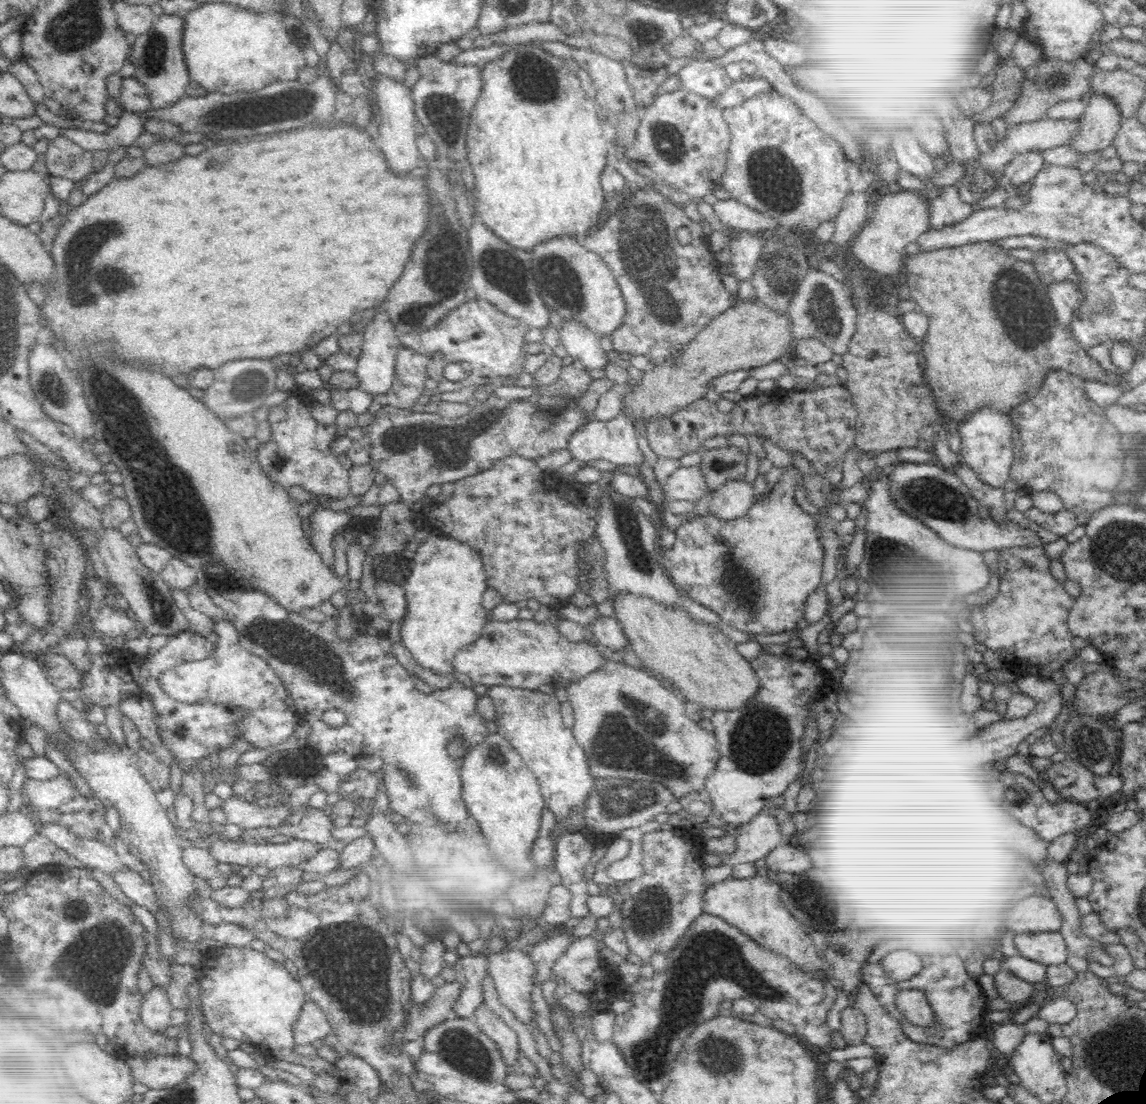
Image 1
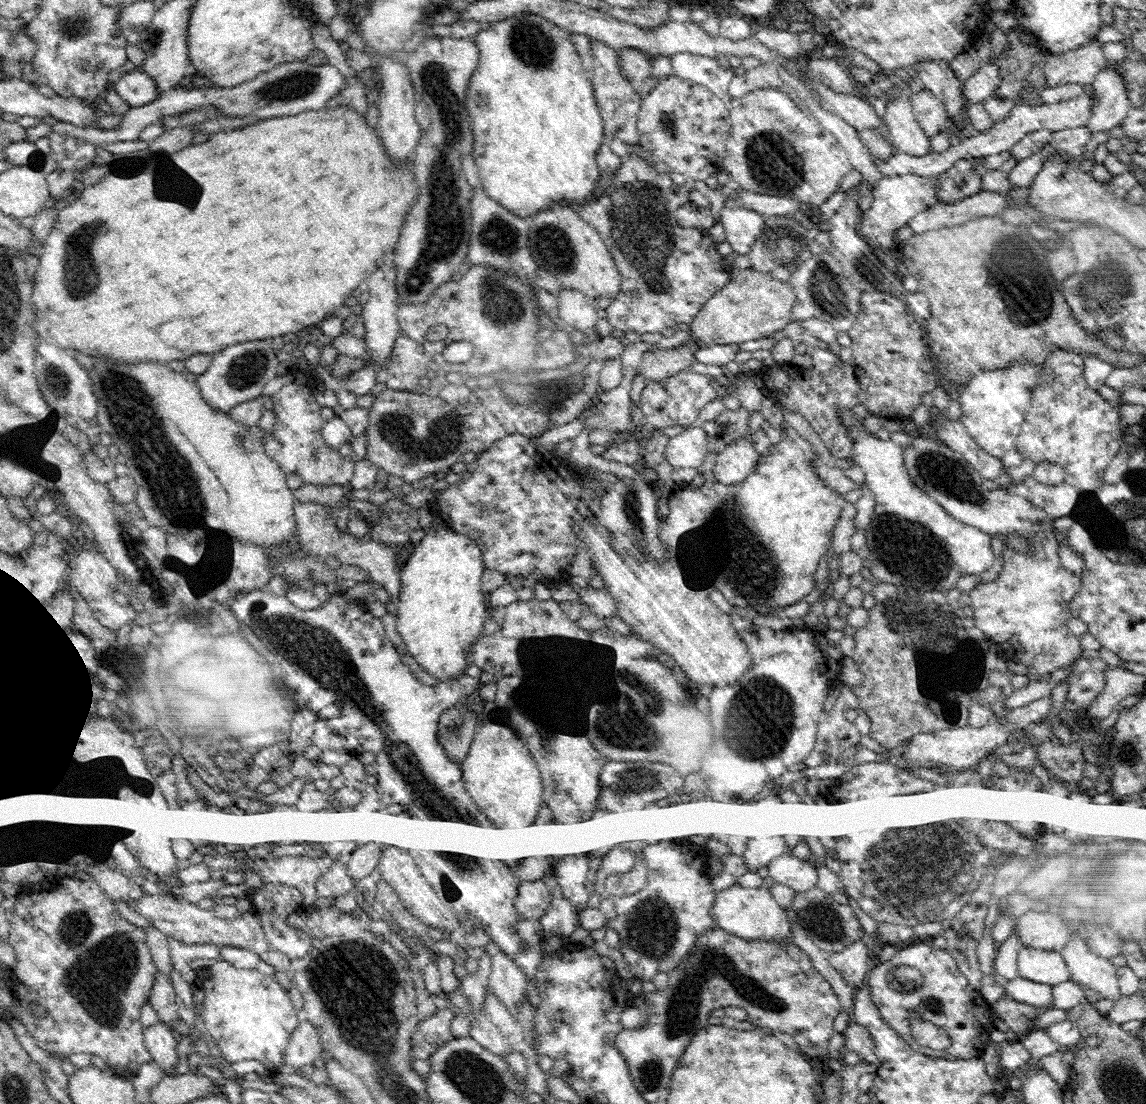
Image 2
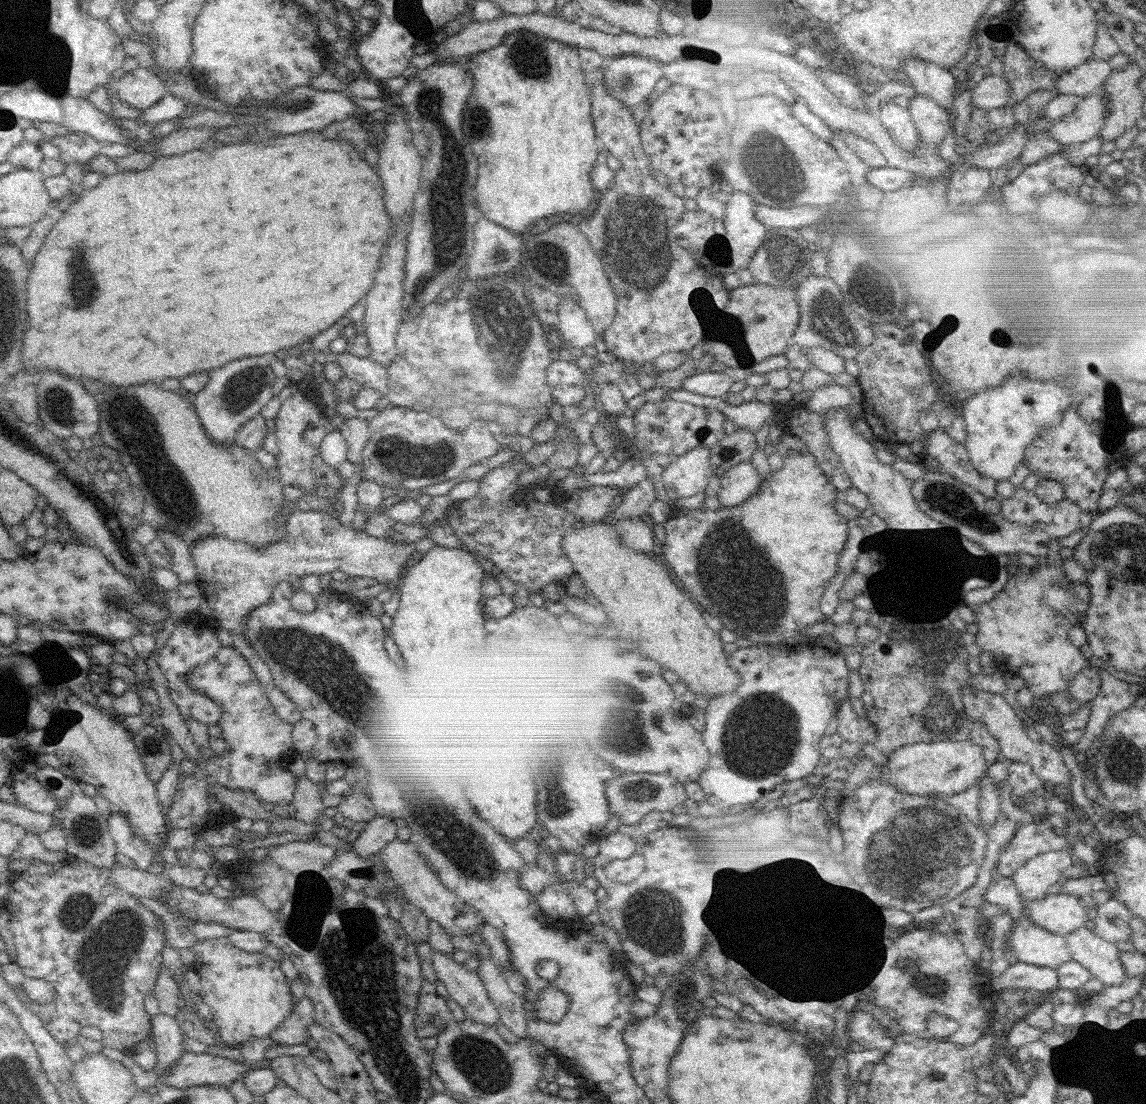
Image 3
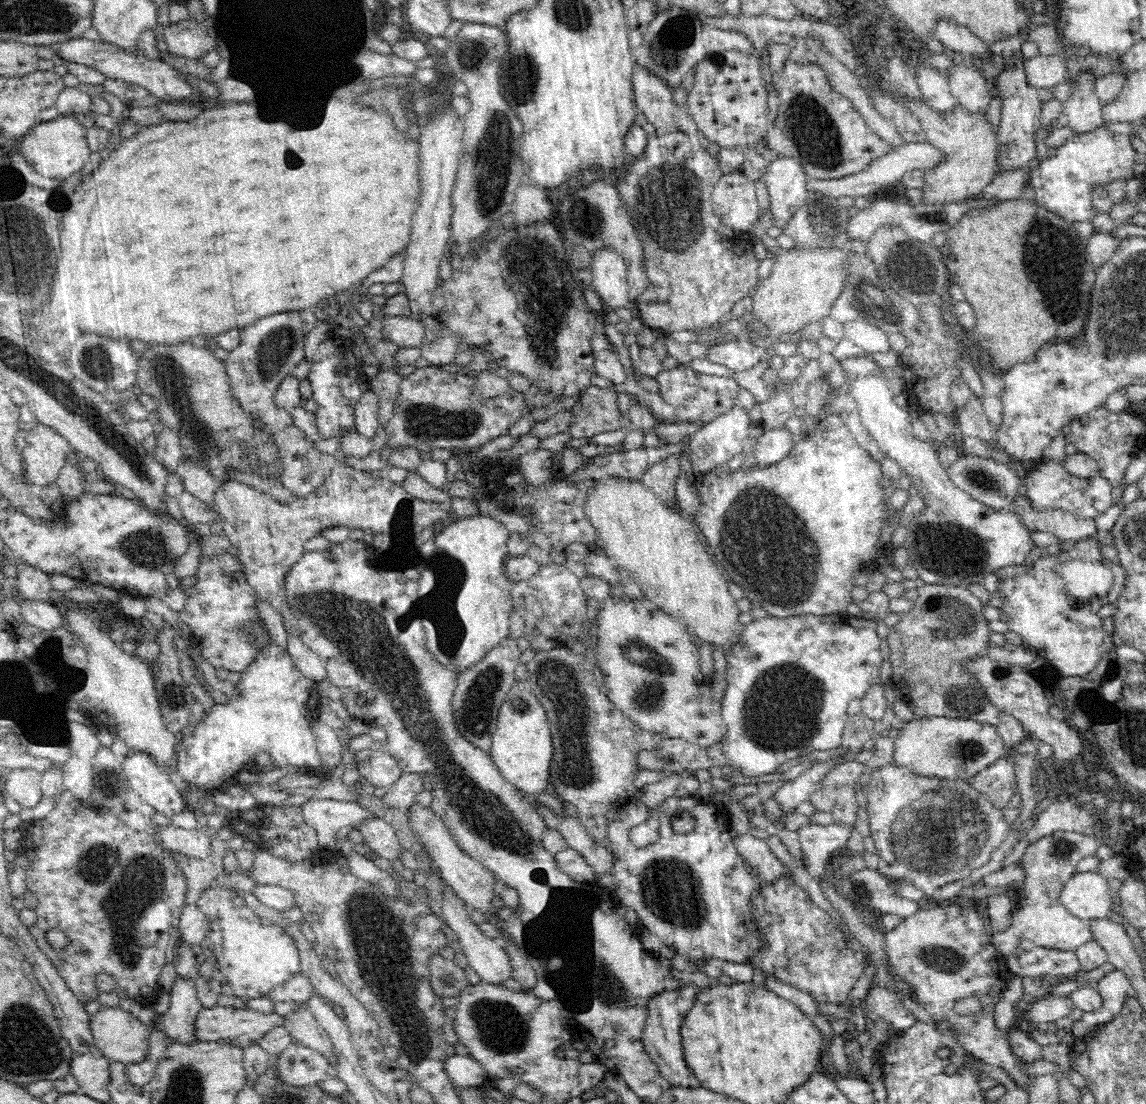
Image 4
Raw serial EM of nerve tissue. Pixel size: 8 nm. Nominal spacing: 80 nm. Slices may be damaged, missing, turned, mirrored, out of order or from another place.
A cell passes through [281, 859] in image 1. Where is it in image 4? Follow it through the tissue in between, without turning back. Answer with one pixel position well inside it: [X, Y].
[326, 817]

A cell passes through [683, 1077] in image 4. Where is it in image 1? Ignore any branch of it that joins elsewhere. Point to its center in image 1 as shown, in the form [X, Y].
[715, 962]

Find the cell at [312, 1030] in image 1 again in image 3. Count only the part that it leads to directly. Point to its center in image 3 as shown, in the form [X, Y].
[293, 1032]

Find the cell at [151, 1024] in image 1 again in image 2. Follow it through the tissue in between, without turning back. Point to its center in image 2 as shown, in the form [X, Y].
[158, 1039]

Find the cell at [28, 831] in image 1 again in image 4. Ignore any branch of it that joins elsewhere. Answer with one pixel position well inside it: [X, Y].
[25, 785]

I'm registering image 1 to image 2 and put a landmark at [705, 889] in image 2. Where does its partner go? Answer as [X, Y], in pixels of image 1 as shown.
[705, 877]

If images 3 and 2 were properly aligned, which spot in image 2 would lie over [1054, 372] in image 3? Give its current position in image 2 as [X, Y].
[1054, 347]

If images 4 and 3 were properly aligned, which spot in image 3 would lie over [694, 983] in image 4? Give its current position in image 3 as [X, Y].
[680, 1014]

